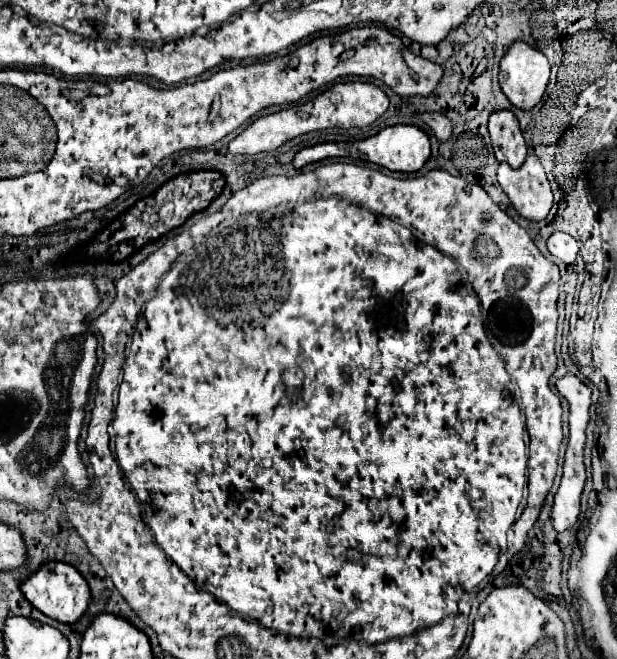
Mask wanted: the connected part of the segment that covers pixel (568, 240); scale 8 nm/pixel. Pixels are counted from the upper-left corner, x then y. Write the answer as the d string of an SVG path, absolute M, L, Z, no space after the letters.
M554 232L548 238L548 250L550 250L552 256L556 256L558 260L562 260L566 264L572 264L578 256L576 240L570 234L564 234L564 232Z

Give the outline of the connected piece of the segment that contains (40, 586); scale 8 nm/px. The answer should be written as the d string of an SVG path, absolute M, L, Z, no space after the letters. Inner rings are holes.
M64 562L42 564L40 570L36 574L32 574L20 588L32 606L36 606L48 618L54 618L64 624L72 624L76 620L80 620L84 616L84 612L88 610L88 606L92 604L92 594L90 594L86 580L82 578L82 574Z

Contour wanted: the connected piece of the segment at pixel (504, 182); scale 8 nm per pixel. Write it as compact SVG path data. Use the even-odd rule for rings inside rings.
M528 156L518 170L510 168L508 164L500 164L498 182L522 218L540 222L548 216L552 208L552 190L536 156Z

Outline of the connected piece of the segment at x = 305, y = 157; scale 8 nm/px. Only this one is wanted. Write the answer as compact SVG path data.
M326 142L326 144L316 144L316 146L308 146L308 148L302 148L292 164L294 168L302 168L310 162L318 162L318 160L324 160L324 158L332 158L336 156L338 158L338 144L332 144L332 142Z

